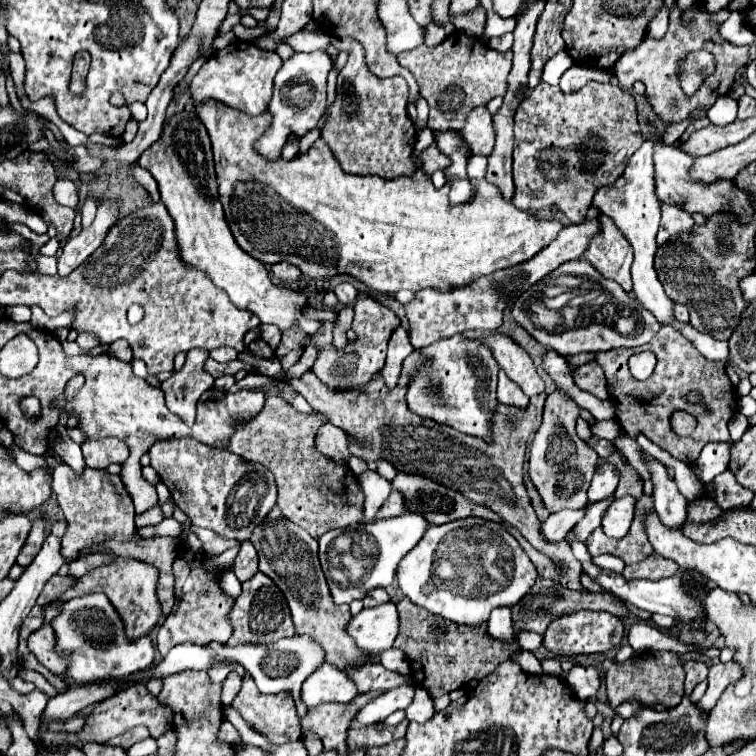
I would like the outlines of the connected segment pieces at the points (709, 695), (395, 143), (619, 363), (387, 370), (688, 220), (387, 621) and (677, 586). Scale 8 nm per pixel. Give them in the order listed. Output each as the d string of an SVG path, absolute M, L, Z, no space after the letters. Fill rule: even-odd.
M718 662L710 666L710 674L708 674L708 690L702 696L702 700L696 704L700 706L704 712L710 712L714 708L714 698L720 698L722 692L734 684L736 680L740 680L742 676L742 668L736 662Z
M332 38L332 46L350 48L350 58L338 74L336 100L328 108L322 140L330 146L334 158L348 174L358 174L358 168L366 168L364 174L374 176L412 176L416 126L406 114L410 96L406 80L402 76L378 78L370 74L364 64L364 50L360 48L360 42L352 38Z
M662 326L656 340L648 342L646 346L642 346L638 350L614 348L614 350L606 350L606 352L598 352L598 354L584 352L584 354L576 354L576 356L568 356L568 360L572 360L572 364L576 364L576 366L596 360L604 368L604 374L608 380L608 394L618 402L618 420L620 420L622 428L628 432L628 436L632 436L632 432L642 432L648 440L656 442L660 448L668 450L674 458L678 458L686 464L694 464L698 454L702 452L702 448L708 442L730 440L728 422L736 414L738 404L734 398L734 388L726 376L726 364L706 360L696 350L696 346L690 340L686 340L680 332L676 332L674 328ZM644 350L654 352L658 358L658 364L656 364L654 374L648 380L640 382L630 374L628 358L632 354L638 354ZM690 392L700 394L698 404L692 404L686 400L686 396ZM674 410L686 410L696 416L698 426L690 436L680 438L672 432L670 416Z
M402 326L396 328L396 332L392 334L390 338L390 344L388 344L388 358L386 358L386 366L382 370L382 376L386 380L388 386L396 384L396 376L400 374L400 366L404 362L404 358L412 352L412 344L410 344L410 338L408 338L408 330L404 330Z
M662 203L660 230L658 230L658 246L670 242L676 234L692 232L694 220L684 210L678 210L677 206Z
M384 602L374 608L364 608L350 620L348 634L356 640L362 652L378 656L390 648L398 636L400 616L394 602Z
M572 538L570 540L570 546L572 546L572 552L574 552L574 558L582 564L582 570L584 574L588 574L594 582L598 582L606 592L612 592L616 594L618 598L622 600L628 600L630 604L642 608L642 610L648 610L652 614L666 614L666 616L672 616L672 618L686 618L686 620L700 620L704 624L704 608L700 608L700 600L698 596L690 594L684 586L682 586L682 576L676 574L676 576L670 576L666 580L630 580L626 582L622 574L616 574L612 570L606 570L606 568L600 568L592 562L592 554L588 552L586 544L582 540L576 540Z

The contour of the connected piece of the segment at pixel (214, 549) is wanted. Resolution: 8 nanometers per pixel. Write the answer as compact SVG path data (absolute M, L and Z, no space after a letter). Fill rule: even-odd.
M193 528L193 531L198 535L202 542L204 553L207 556L220 555L222 553L222 547L224 550L236 547L239 545L237 540L226 540L222 542L222 536L218 536L210 529Z

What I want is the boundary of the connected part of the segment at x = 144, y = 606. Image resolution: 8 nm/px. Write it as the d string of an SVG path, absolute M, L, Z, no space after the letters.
M118 558L110 566L100 566L92 572L88 572L86 576L78 578L78 584L74 588L70 588L58 600L64 602L64 600L76 598L76 596L84 596L88 592L104 592L110 598L110 602L114 604L114 608L120 612L120 616L124 616L128 638L136 640L136 638L148 634L158 624L158 620L162 616L160 600L156 594L158 578L160 578L160 570L156 566L152 568L152 564L136 560L136 558Z

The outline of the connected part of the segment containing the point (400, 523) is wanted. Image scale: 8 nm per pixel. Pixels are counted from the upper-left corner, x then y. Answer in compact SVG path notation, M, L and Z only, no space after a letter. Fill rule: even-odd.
M402 514L402 516L396 516L396 518L376 520L376 522L368 524L368 526L362 526L362 530L376 540L376 544L378 544L378 556L376 556L376 562L374 562L374 566L372 566L372 578L366 578L360 586L352 586L352 588L340 588L340 584L334 584L334 578L330 578L328 546L334 542L334 530L328 532L328 534L324 534L324 536L318 540L318 544L320 544L320 552L322 552L320 556L322 556L324 574L328 576L328 586L330 586L330 592L332 592L332 596L334 596L334 602L336 602L336 604L350 604L350 602L356 600L356 598L364 598L370 590L374 590L374 588L378 588L378 586L382 586L382 588L390 586L392 580L394 580L394 574L396 574L396 566L398 566L400 560L408 554L408 550L412 550L412 548L420 542L420 538L424 536L426 528L428 528L428 522L426 522L420 514Z

